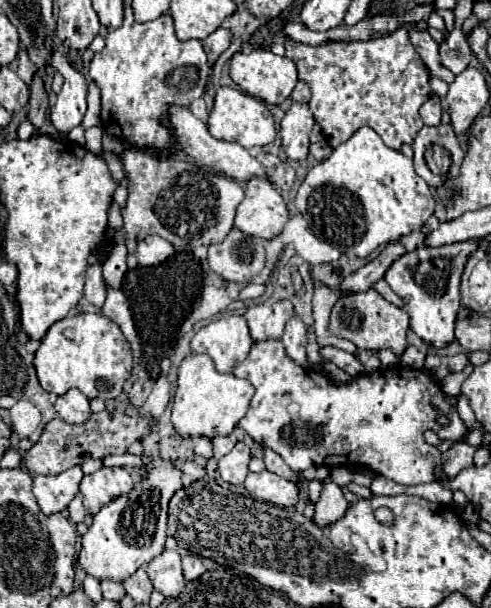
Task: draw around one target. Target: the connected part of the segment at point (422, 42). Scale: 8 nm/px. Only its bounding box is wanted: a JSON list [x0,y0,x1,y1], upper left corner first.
[409,28,455,84]

